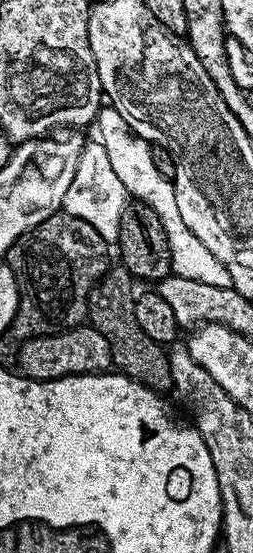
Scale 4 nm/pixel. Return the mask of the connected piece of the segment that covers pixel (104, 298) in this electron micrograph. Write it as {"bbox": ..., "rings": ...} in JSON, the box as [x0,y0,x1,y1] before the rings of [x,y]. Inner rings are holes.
{"bbox":[87,264,172,396],"rings":[[[123,264],[109,265],[104,277],[88,293],[87,321],[102,336],[106,336],[106,344],[110,344],[110,356],[113,367],[119,373],[125,374],[143,386],[149,386],[157,394],[164,396],[172,390],[172,377],[168,363],[168,350],[159,342],[152,342],[146,332],[138,325],[134,316],[136,298],[132,294],[131,286],[134,279]]]}

